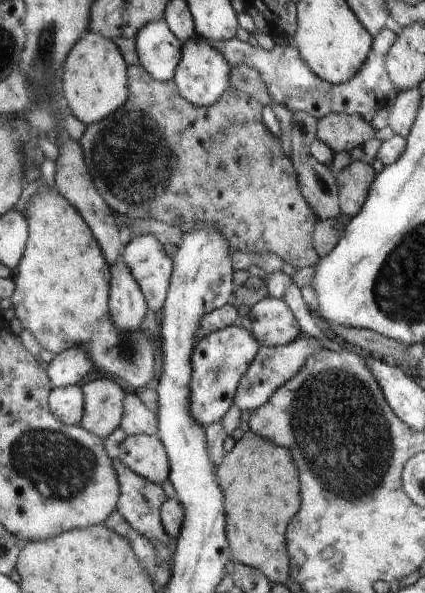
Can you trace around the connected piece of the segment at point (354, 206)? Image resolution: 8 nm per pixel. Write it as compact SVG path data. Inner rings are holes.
M365 160L349 163L338 176L338 199L341 213L348 219L361 213L377 173Z

